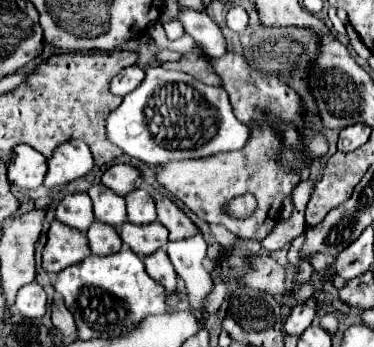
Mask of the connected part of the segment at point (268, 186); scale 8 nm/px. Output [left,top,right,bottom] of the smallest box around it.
[156,123,300,241]

